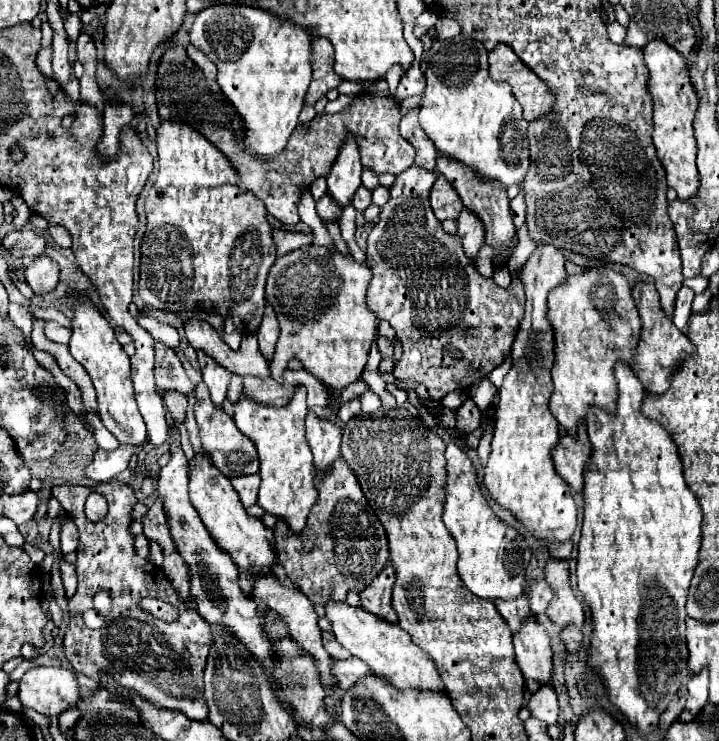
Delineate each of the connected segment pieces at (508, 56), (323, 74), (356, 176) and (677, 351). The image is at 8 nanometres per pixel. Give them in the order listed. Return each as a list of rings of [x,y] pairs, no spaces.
[[[498,45],[488,53],[488,65],[490,65],[490,77],[494,81],[506,81],[510,83],[516,99],[520,101],[524,109],[526,121],[532,121],[544,113],[550,111],[554,105],[554,93],[550,85],[544,85],[508,45]]]
[[[316,37],[312,41],[312,83],[306,93],[306,103],[314,105],[330,89],[338,87],[342,77],[334,71],[334,47],[328,39]]]
[[[350,139],[342,147],[336,163],[332,165],[330,175],[326,177],[328,195],[338,203],[340,209],[346,209],[352,203],[356,189],[362,185],[360,175],[362,175],[362,163],[360,163],[358,147]]]
[[[636,283],[632,287],[632,297],[634,303],[638,307],[640,313],[640,321],[642,321],[642,341],[638,343],[638,351],[636,351],[636,363],[632,365],[634,373],[642,379],[644,389],[650,393],[664,393],[668,389],[668,375],[680,367],[680,363],[694,351],[694,345],[690,343],[690,339],[676,329],[676,325],[672,325],[672,321],[662,313],[660,303],[658,303],[658,293],[656,287],[652,283]]]

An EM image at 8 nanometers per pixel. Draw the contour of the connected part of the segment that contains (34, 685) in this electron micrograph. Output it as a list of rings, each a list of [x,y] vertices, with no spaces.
[[[36,667],[20,679],[18,697],[24,707],[48,717],[60,717],[80,701],[76,673],[64,667]]]

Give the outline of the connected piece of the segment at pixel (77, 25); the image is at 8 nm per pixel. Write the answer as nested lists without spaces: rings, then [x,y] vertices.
[[[66,15],[64,17],[64,27],[66,27],[66,33],[68,33],[68,37],[70,39],[76,39],[78,37],[78,33],[80,33],[80,29],[82,29],[82,23],[80,23],[80,17],[78,15]]]

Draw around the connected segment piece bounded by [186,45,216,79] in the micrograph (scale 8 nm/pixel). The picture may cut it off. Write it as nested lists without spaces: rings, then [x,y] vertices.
[[[188,45],[188,57],[192,57],[192,61],[206,73],[206,77],[208,79],[212,79],[212,77],[216,77],[216,67],[210,63],[210,59],[204,55],[204,53],[200,53],[200,51],[196,51],[192,45]]]

